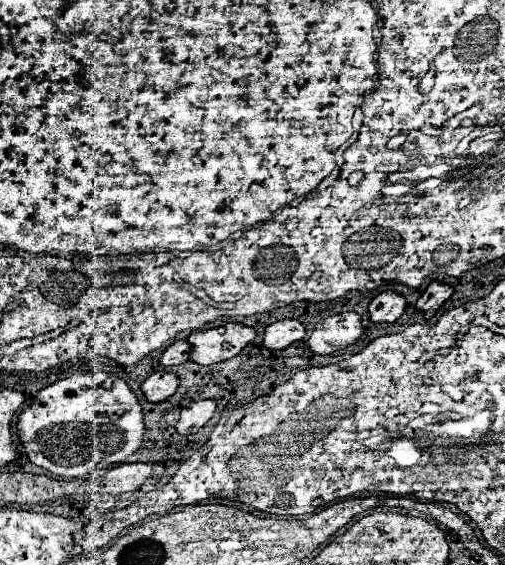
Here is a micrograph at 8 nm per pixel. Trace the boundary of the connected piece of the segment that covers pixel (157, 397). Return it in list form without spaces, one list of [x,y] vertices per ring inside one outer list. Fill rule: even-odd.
[[[158,370],[158,372],[154,372],[152,376],[148,376],[148,378],[142,382],[140,388],[142,388],[142,394],[144,394],[144,398],[146,398],[148,402],[158,404],[158,402],[168,400],[168,398],[176,392],[176,388],[178,388],[178,378],[176,378],[176,374],[172,374],[172,372]]]

